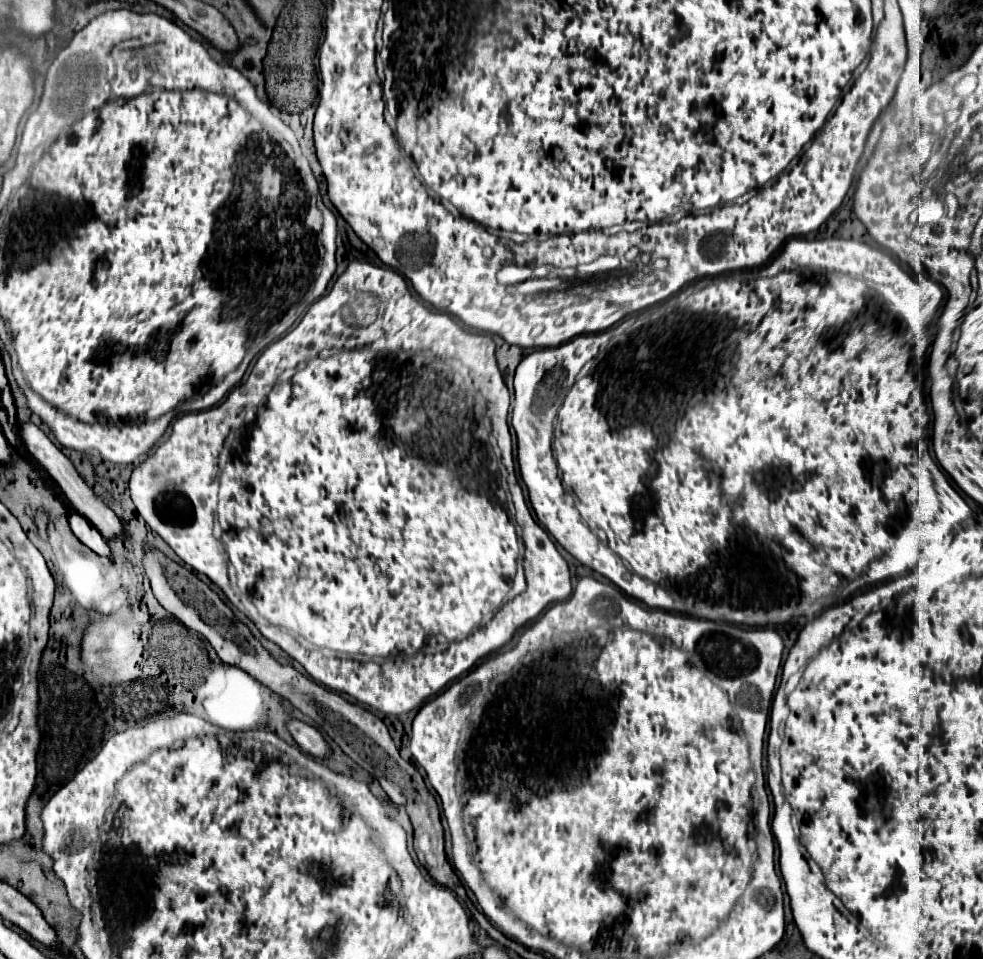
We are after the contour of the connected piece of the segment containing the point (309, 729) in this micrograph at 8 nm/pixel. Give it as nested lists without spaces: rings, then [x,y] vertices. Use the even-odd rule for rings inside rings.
[[[291,720],[287,722],[289,732],[293,734],[295,742],[301,746],[301,750],[305,750],[307,754],[315,756],[315,758],[329,758],[331,756],[331,746],[325,742],[325,738],[321,736],[321,732],[305,722],[299,720]]]

